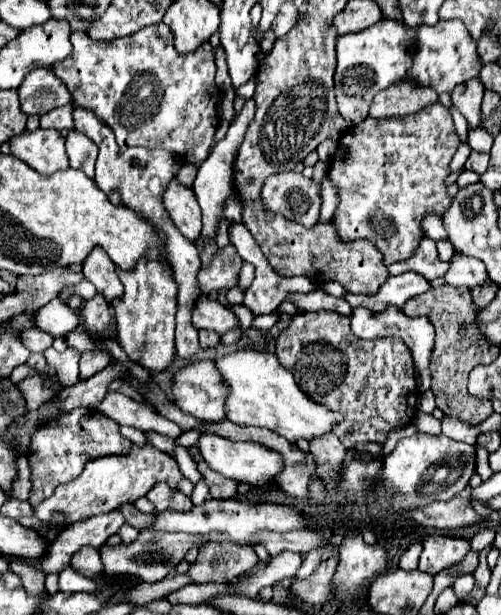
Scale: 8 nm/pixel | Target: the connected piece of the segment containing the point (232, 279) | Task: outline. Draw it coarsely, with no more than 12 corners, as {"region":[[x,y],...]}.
{"region":[[232,244],[198,270],[200,294],[238,284],[242,258]]}

